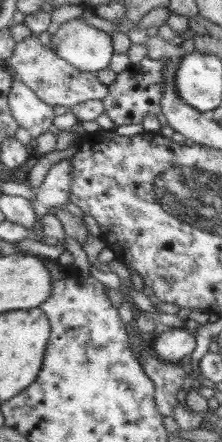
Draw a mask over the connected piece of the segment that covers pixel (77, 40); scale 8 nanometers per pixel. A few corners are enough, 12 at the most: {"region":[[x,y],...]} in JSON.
{"region":[[79,18],[57,28],[50,47],[83,72],[106,69],[110,35]]}

